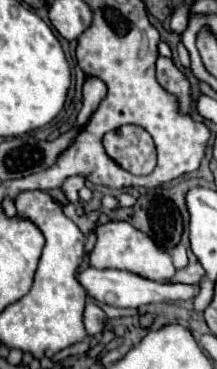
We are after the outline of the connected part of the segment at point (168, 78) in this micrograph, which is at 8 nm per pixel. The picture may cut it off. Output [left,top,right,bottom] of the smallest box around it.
[157,58,189,112]

